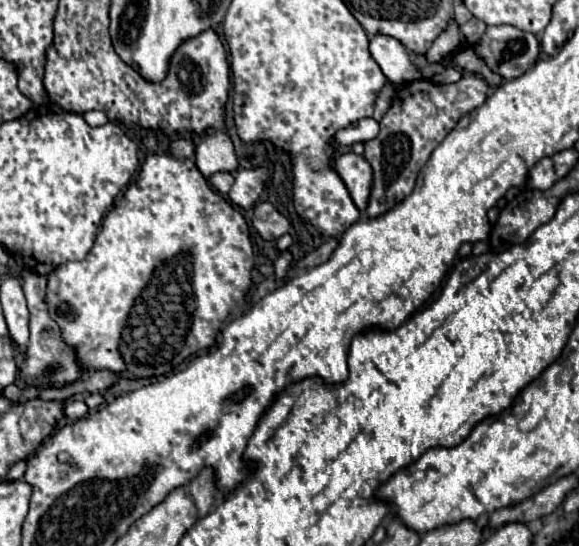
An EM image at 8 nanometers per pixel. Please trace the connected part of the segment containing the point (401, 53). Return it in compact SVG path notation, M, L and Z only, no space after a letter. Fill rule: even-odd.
M374 35L368 49L380 69L388 73L388 79L392 83L420 79L420 71L414 67L408 51L404 51L404 45L398 39L388 35Z

